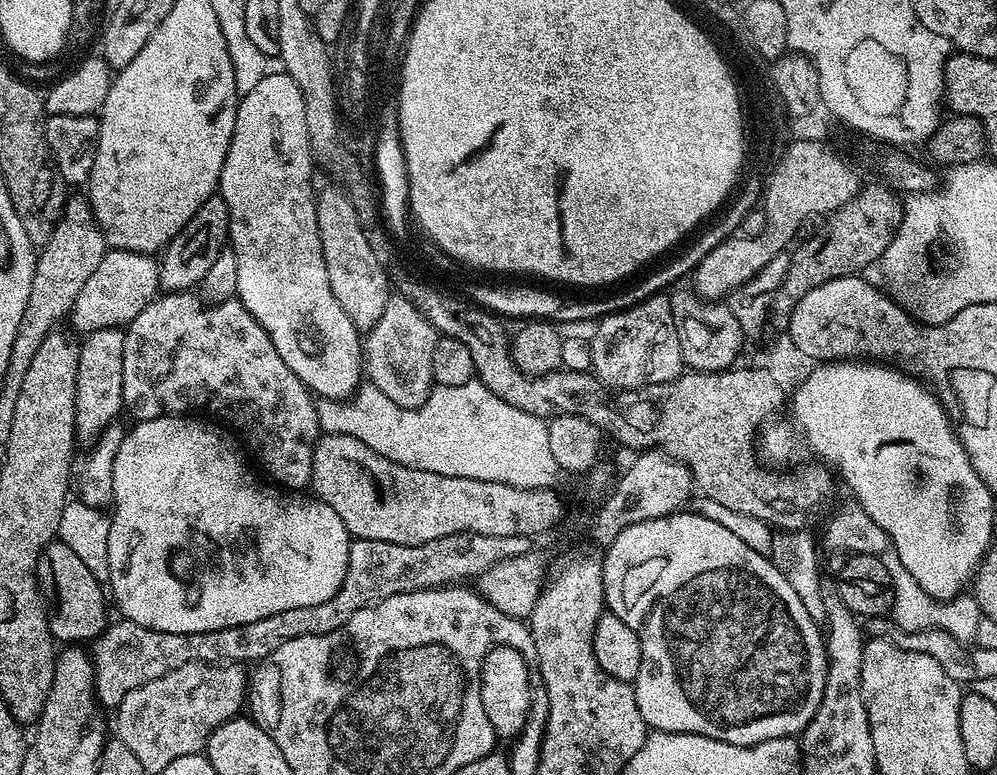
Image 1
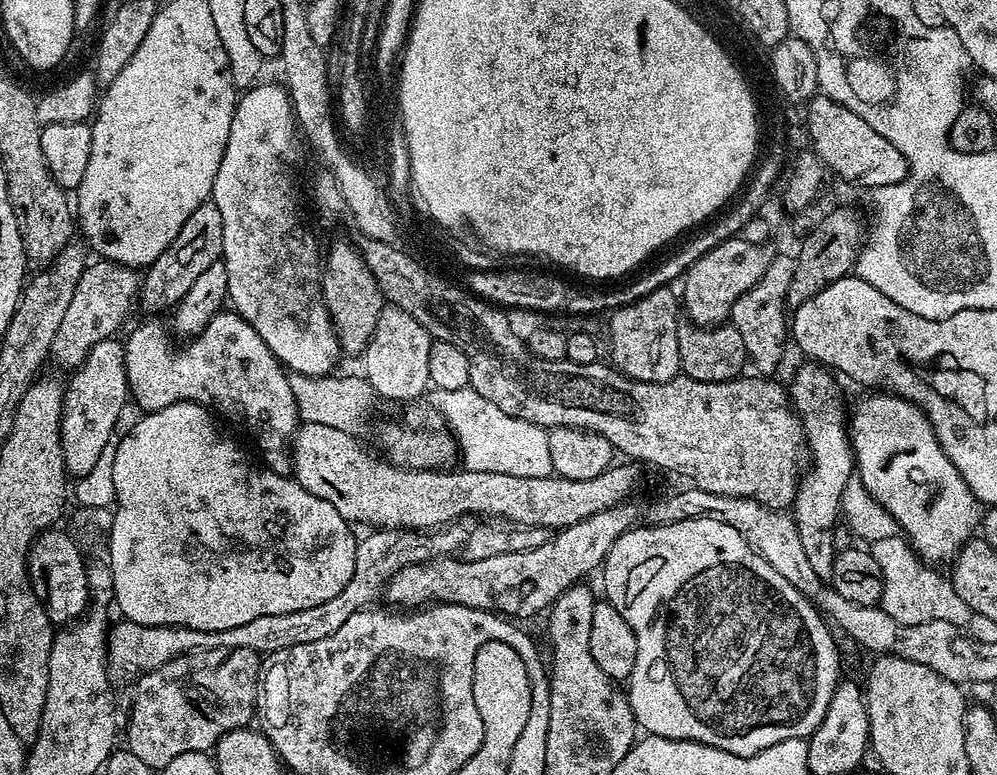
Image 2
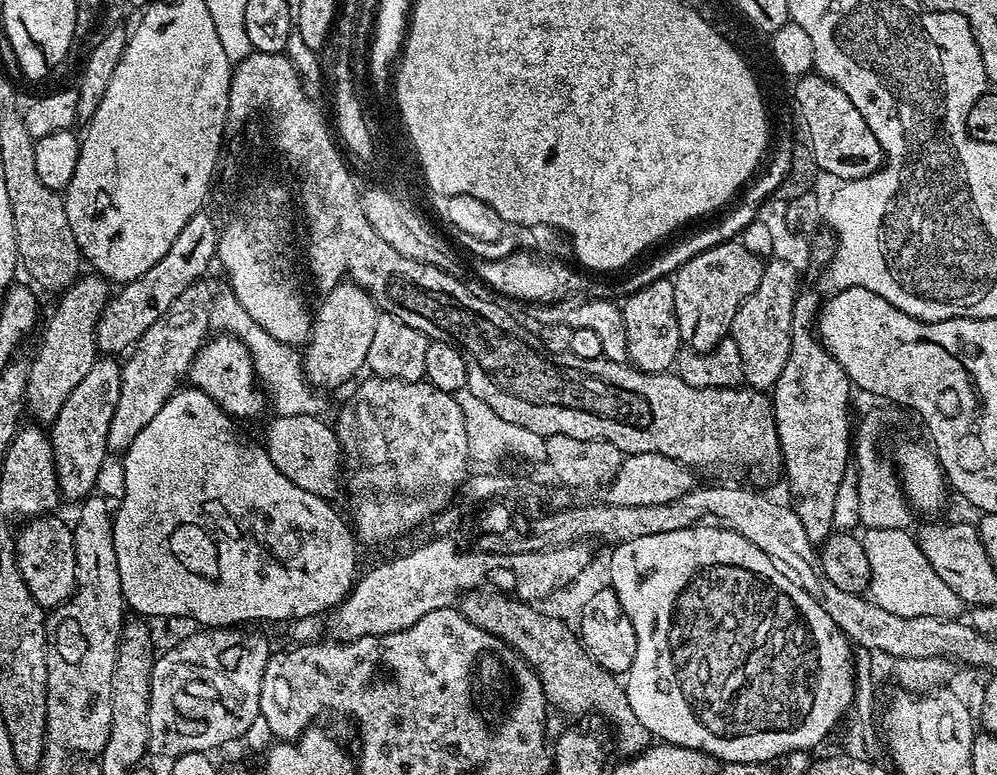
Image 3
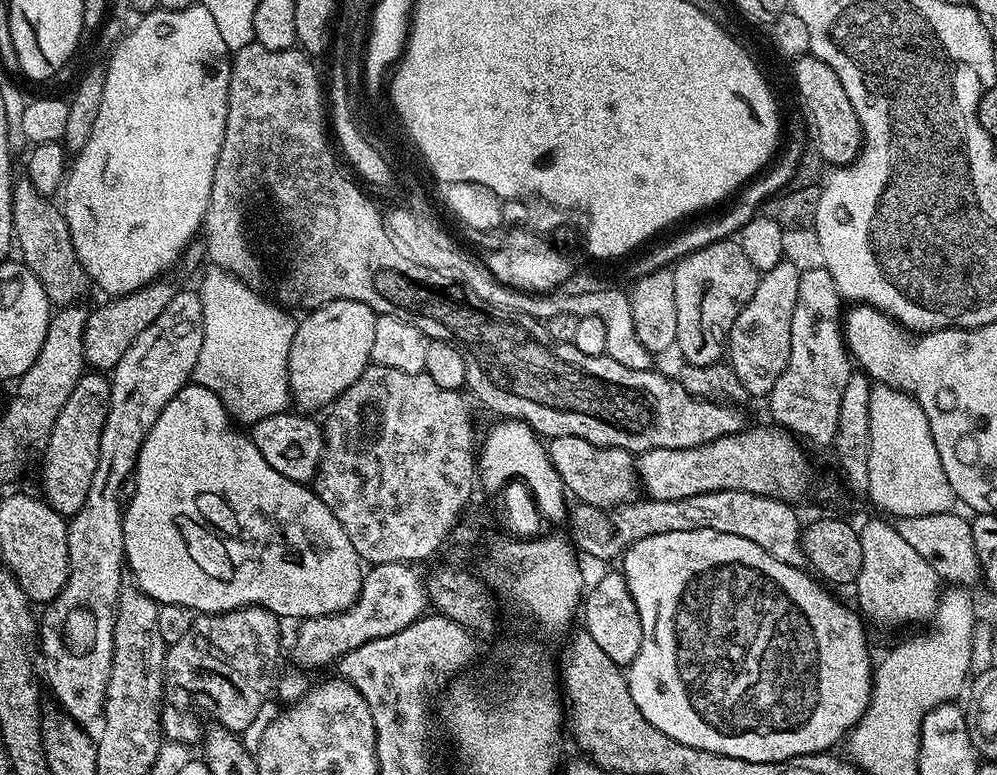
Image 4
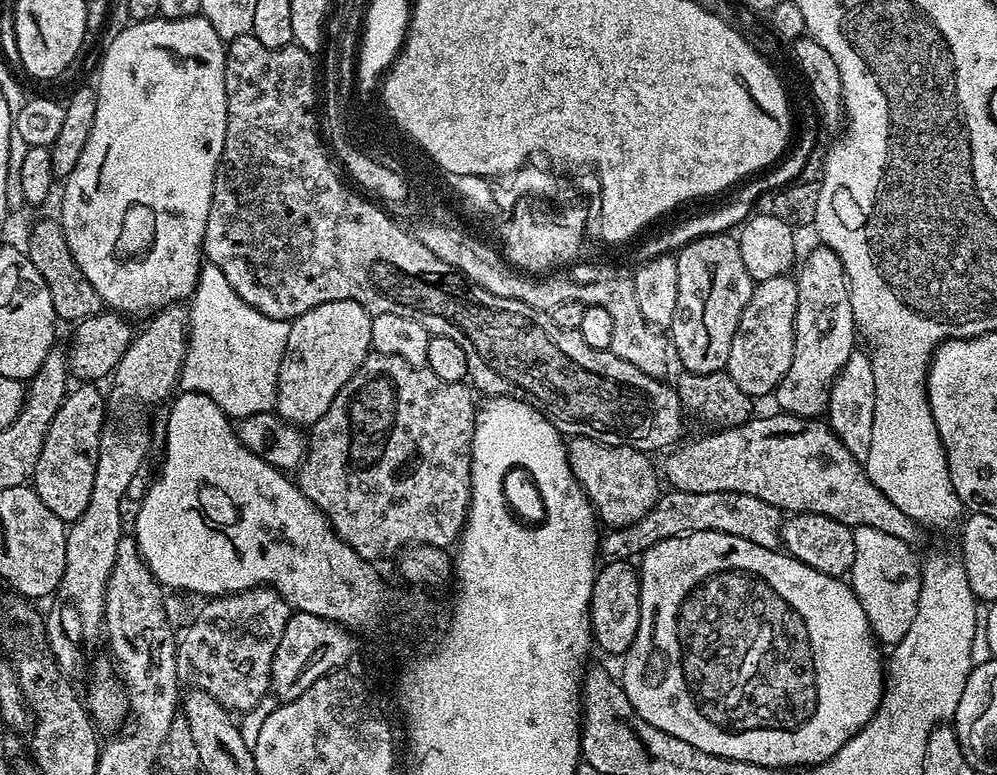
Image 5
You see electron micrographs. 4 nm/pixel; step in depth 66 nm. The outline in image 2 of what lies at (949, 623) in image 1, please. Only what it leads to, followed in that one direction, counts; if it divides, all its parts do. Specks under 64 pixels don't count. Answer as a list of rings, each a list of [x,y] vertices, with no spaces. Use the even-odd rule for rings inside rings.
[[[893,534],[875,540],[871,543],[870,551],[883,574],[880,606],[898,622],[903,625],[918,625],[919,622],[940,620],[964,626],[972,618],[969,607],[959,598],[951,581],[932,569],[935,567],[925,564],[903,535]]]

